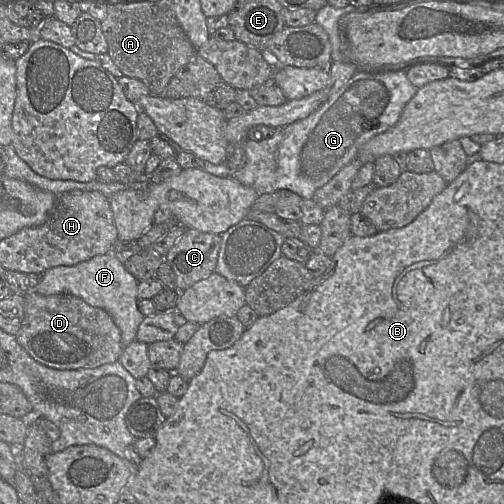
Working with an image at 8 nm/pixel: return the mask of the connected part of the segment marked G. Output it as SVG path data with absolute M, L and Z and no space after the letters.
M401 69L365 72L357 70L345 85L307 118L277 128L271 138L260 141L245 139L245 163L239 170L231 171L230 178L253 188L258 195L287 189L302 199L312 199L317 189L328 183L344 166L357 158L363 144L399 121L405 105L415 95L417 89L407 78L407 72Z

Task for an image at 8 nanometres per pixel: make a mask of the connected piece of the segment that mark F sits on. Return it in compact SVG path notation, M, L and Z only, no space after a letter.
M101 254L94 256L89 260L82 261L76 265L57 266L48 269L43 273L42 280L35 287L35 289L29 289L29 291L37 292L38 294L43 296L70 294L81 298L91 306L104 309L110 314L115 324L119 328L121 332L121 344L122 347L125 348L132 341L136 340L138 327L145 317L138 309L138 283L139 281L125 269L124 264L117 257L110 254Z

